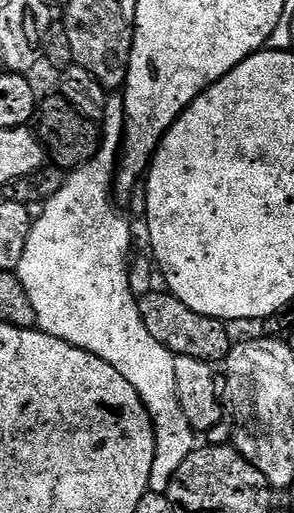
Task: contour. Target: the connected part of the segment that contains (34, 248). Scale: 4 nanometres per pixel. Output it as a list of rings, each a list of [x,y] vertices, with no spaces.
[[[111,96],[108,97],[101,119],[101,141],[97,152],[88,162],[70,171],[57,194],[42,203],[39,211],[43,211],[32,221],[29,244],[25,244],[25,256],[21,256],[17,273],[29,296],[29,304],[33,304],[35,326],[38,329],[105,360],[105,364],[113,364],[113,368],[117,368],[117,372],[121,372],[121,376],[125,376],[125,380],[137,388],[137,396],[141,396],[151,423],[155,426],[153,469],[149,472],[147,488],[152,494],[166,495],[177,468],[181,468],[181,464],[185,464],[187,457],[197,448],[197,431],[191,427],[189,420],[185,420],[185,412],[181,412],[181,400],[177,400],[177,380],[173,376],[176,355],[157,344],[153,336],[149,336],[149,328],[145,328],[141,320],[139,303],[129,288],[127,253],[131,250],[131,238],[135,245],[147,248],[150,247],[151,237],[146,215],[133,217],[129,224],[115,207],[113,183],[117,159],[121,154],[122,136],[123,99]]]

